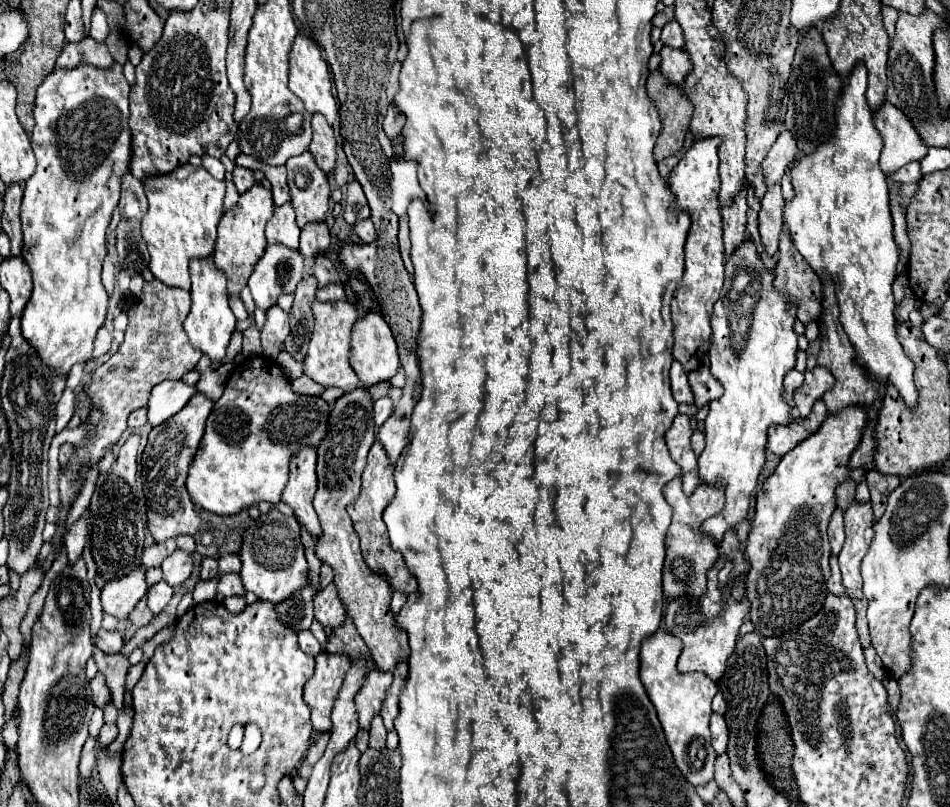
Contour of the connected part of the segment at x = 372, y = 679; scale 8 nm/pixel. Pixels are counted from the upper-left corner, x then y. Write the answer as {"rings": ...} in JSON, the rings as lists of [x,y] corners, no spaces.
{"rings":[[[375,668],[373,672],[367,674],[365,684],[361,686],[361,690],[357,692],[357,698],[355,698],[359,726],[363,730],[369,730],[373,716],[377,716],[381,712],[385,694],[387,694],[387,688],[391,682],[393,682],[393,672],[381,672]]]}

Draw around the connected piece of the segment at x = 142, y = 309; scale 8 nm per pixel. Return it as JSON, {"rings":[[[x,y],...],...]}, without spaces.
{"rings":[[[159,280],[145,282],[139,302],[129,310],[129,326],[125,332],[125,342],[119,346],[119,350],[107,362],[103,362],[93,372],[87,392],[91,396],[91,402],[95,406],[103,408],[103,420],[101,420],[95,436],[91,436],[89,446],[81,448],[77,444],[75,460],[71,460],[69,466],[61,472],[61,480],[59,480],[61,514],[59,514],[59,522],[57,522],[59,532],[63,530],[61,524],[75,500],[73,482],[79,474],[79,468],[87,460],[91,460],[95,464],[103,456],[103,452],[121,438],[121,434],[127,428],[129,414],[133,410],[149,404],[149,394],[155,384],[159,384],[163,380],[181,380],[181,376],[185,372],[189,372],[197,366],[201,352],[193,350],[193,346],[189,346],[189,338],[185,338],[185,330],[183,330],[183,320],[187,318],[189,308],[191,308],[189,292],[179,290],[179,288],[169,288]]]}

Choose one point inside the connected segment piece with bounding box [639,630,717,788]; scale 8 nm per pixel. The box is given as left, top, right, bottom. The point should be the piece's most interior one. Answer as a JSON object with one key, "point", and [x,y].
{"point":[683,701]}

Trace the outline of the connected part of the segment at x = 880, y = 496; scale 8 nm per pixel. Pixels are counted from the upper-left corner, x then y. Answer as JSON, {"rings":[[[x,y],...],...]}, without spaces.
{"rings":[[[875,468],[867,472],[867,486],[871,490],[871,506],[873,506],[875,518],[881,518],[881,514],[885,512],[885,502],[889,494],[899,486],[899,482],[901,480],[897,476],[885,476]]]}

